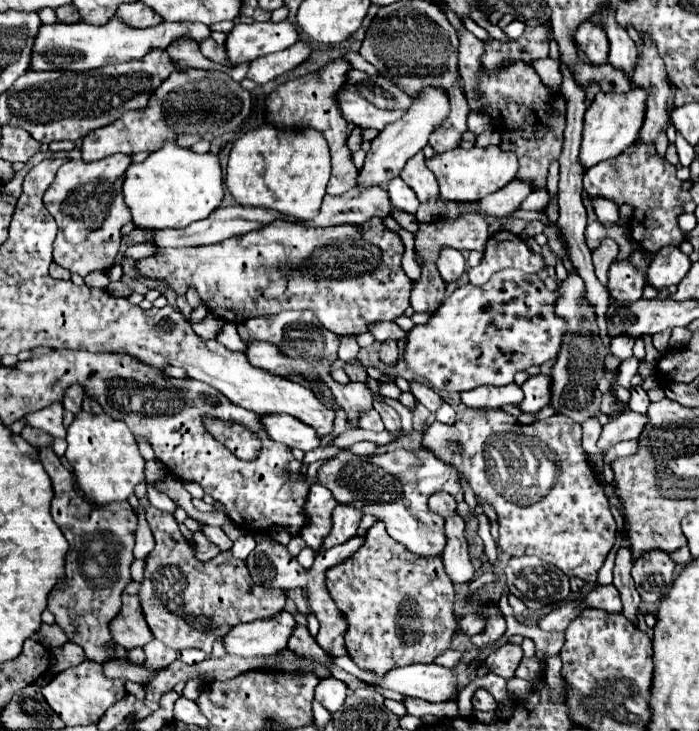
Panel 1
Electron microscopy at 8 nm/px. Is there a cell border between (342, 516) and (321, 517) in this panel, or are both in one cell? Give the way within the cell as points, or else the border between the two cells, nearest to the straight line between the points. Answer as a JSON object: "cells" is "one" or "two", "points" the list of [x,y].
{"cells":"two","points":[[316,552],[319,550],[319,547],[323,544],[323,539],[331,532],[332,512],[338,504]]}

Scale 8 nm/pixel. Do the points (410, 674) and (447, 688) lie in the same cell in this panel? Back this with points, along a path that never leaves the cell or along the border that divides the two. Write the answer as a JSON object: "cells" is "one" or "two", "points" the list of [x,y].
{"cells":"one","points":[[429,682]]}

